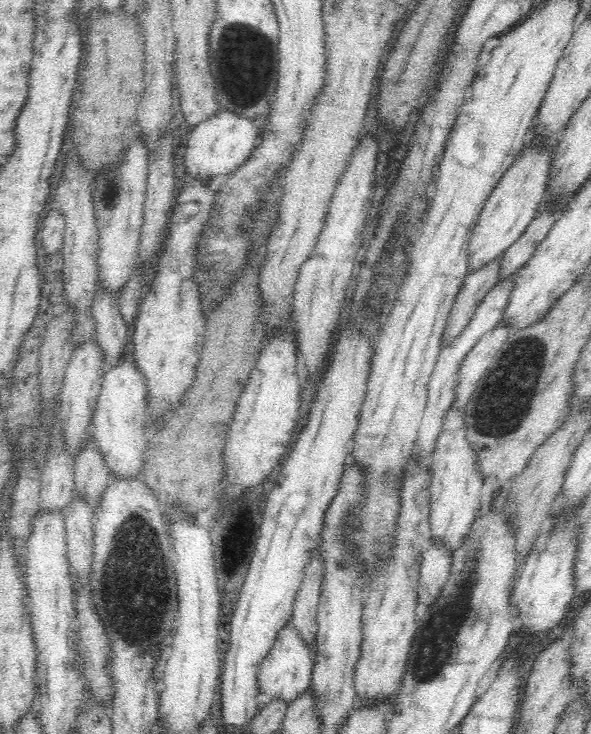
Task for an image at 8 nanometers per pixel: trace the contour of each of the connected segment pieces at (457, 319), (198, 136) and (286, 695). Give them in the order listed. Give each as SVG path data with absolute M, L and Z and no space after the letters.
M497 258L476 272L467 273L442 332L442 350L452 346L454 340L458 340L462 331L471 324L476 310L482 304L482 299L495 288L500 260L501 258Z
M219 107L214 112L214 116L200 121L198 126L190 129L183 159L183 165L186 167L184 173L189 178L206 180L206 178L214 178L234 170L236 166L244 164L244 161L253 152L254 146L257 144L256 130L256 121Z
M285 626L278 632L272 650L266 655L266 659L260 663L258 694L266 694L273 700L282 700L288 706L310 689L311 668L312 651L310 651L310 646L298 633L292 632L290 628Z

